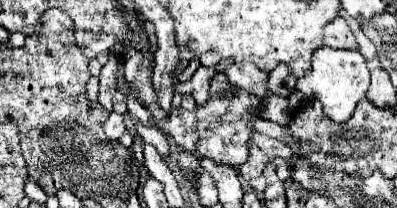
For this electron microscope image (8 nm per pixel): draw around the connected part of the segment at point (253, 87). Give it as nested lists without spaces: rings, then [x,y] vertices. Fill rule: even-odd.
[[[247,63],[247,67],[227,67],[223,73],[227,75],[231,85],[237,85],[239,89],[243,89],[251,95],[257,95],[257,97],[267,95],[269,73],[261,71],[257,65]]]

